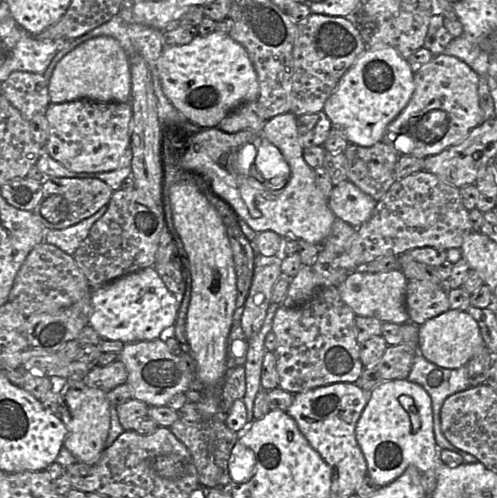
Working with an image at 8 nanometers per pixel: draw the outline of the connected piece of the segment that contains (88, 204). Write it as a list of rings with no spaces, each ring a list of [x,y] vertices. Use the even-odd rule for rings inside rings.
[[[45,176],[39,202],[33,213],[46,229],[65,229],[92,216],[108,205],[113,190],[96,178],[66,178]]]

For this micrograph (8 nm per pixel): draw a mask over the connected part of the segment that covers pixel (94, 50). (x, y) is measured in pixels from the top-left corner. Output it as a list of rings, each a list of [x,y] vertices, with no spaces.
[[[112,37],[89,39],[67,53],[55,66],[48,82],[50,103],[90,100],[130,102],[130,58]]]

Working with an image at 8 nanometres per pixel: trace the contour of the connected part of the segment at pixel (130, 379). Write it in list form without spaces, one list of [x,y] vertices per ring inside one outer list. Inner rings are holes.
[[[160,339],[137,341],[124,344],[118,353],[127,370],[126,383],[131,386],[133,398],[148,406],[165,406],[178,393],[185,393],[195,379],[194,371],[180,356],[170,352],[166,343]]]

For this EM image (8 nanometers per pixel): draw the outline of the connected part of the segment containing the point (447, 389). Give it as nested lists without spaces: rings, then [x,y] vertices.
[[[417,353],[407,379],[411,382],[415,382],[421,385],[431,397],[433,409],[433,430],[438,447],[441,449],[448,449],[450,451],[456,452],[463,457],[465,463],[479,462],[478,458],[460,448],[457,448],[451,442],[449,442],[441,430],[441,408],[446,398],[454,393],[464,391],[471,387],[468,380],[466,365],[456,369],[443,368],[428,361],[422,354]]]

